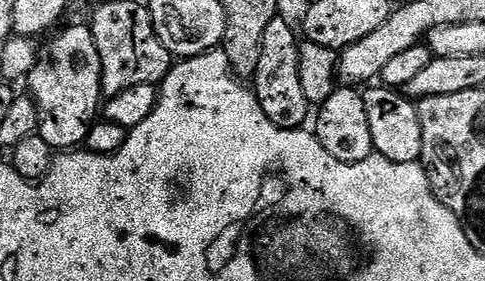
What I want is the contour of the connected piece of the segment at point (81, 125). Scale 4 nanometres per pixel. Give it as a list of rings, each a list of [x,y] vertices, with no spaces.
[[[90,25],[66,26],[58,31],[60,34],[56,38],[46,39],[47,47],[44,45],[40,49],[39,59],[25,79],[39,105],[38,134],[55,152],[71,152],[86,143],[91,127],[97,122],[104,97],[101,56],[97,56],[97,40],[93,40]]]

